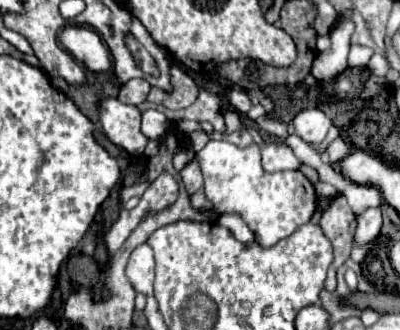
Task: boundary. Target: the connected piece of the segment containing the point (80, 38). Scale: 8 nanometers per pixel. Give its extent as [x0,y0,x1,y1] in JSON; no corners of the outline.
[59,26,109,72]

